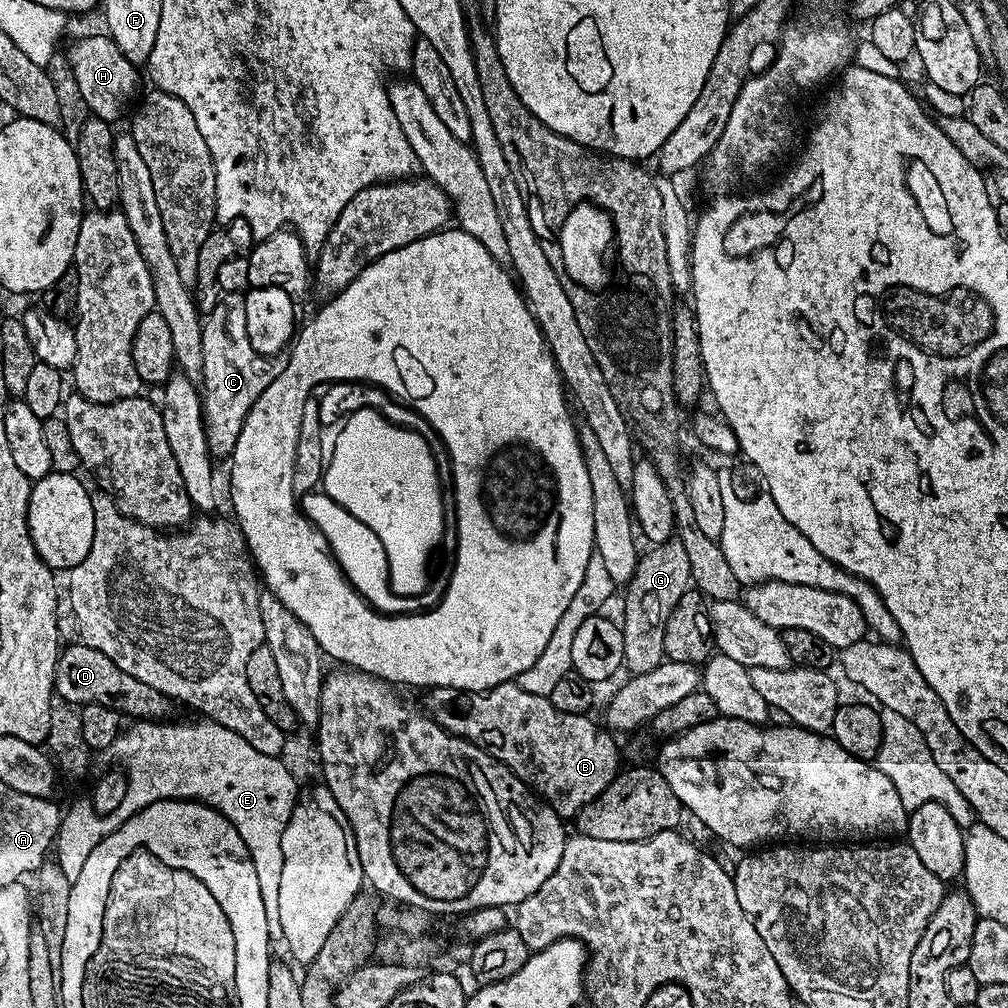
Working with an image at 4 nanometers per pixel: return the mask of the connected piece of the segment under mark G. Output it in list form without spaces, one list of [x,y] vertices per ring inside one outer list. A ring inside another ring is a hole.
[[[673,538],[649,547],[649,552],[639,557],[631,580],[624,592],[624,620],[622,619],[622,650],[624,651],[624,668],[631,675],[646,674],[646,670],[654,670],[663,664],[666,657],[666,622],[670,622],[670,614],[674,614],[674,606],[690,590],[692,575],[690,574],[690,554],[686,554],[686,546],[682,546],[679,538]]]

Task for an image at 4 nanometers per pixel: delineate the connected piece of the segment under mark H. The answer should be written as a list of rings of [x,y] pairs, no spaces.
[[[102,32],[74,43],[68,60],[73,67],[72,76],[76,88],[88,108],[87,111],[108,123],[115,123],[136,90],[139,72],[137,65],[122,54],[111,36]]]

